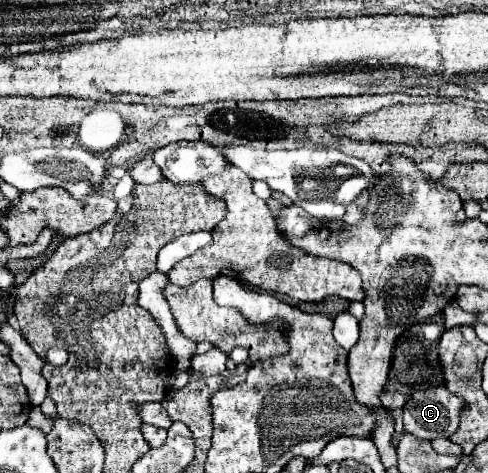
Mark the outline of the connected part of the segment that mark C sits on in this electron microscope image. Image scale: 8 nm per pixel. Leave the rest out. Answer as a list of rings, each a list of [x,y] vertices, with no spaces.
[[[432,387],[408,397],[402,409],[404,427],[420,439],[450,437],[458,429],[458,413],[464,401],[446,387]]]

